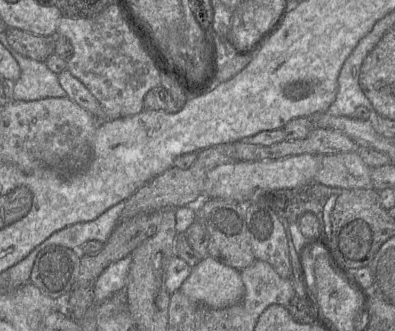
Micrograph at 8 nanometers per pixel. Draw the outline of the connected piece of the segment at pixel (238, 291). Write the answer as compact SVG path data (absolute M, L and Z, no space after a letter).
M210 256L192 267L179 290L191 300L213 309L236 305L245 294L240 271Z

